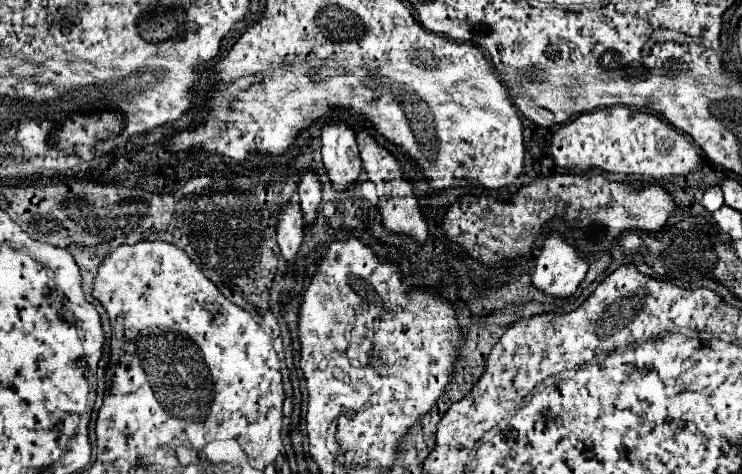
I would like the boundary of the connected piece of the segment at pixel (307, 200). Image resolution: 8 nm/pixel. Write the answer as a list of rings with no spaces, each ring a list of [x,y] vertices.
[[[312,168],[304,170],[302,180],[298,184],[298,194],[300,194],[300,206],[306,222],[314,222],[316,210],[322,200],[322,184],[318,180],[318,174]]]

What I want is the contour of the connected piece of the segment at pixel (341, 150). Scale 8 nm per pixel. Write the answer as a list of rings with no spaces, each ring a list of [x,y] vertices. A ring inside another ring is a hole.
[[[338,120],[338,122],[330,122],[322,128],[322,160],[324,160],[324,168],[326,168],[328,178],[334,188],[342,190],[348,186],[348,182],[358,180],[358,174],[362,170],[362,162],[360,162],[360,152],[356,146],[354,130],[350,128],[348,122]]]

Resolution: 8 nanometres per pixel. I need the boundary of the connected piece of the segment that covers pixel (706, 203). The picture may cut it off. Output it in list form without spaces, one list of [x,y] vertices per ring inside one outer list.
[[[718,184],[710,186],[708,190],[704,190],[704,196],[702,196],[702,206],[704,206],[708,212],[718,210],[722,204],[724,204],[724,196],[722,196],[722,190],[720,190],[720,186],[718,186]]]

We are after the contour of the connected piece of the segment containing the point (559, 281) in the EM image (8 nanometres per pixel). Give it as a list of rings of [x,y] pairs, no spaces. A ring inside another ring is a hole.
[[[554,230],[544,238],[532,282],[536,288],[552,296],[566,298],[574,294],[578,284],[584,280],[588,266],[590,258],[582,256],[570,242],[566,242],[560,230]]]

